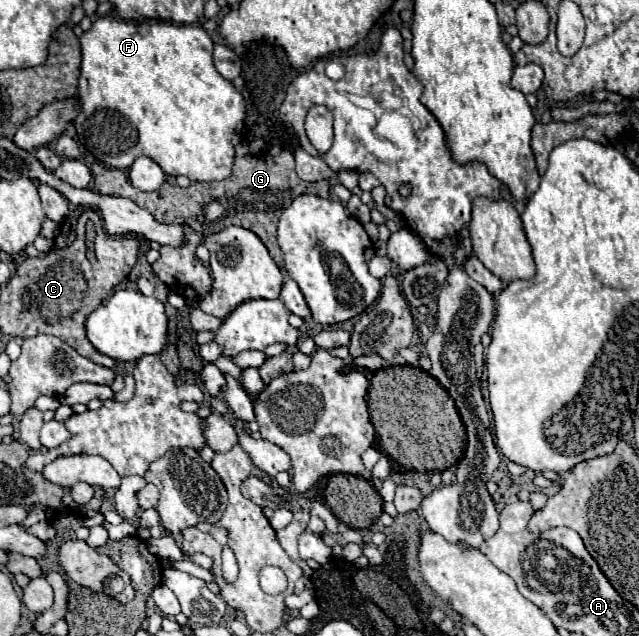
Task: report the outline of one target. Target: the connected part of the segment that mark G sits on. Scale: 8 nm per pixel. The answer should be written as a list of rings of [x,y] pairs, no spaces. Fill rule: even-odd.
[[[282,151],[276,157],[254,157],[254,155],[248,155],[242,159],[238,157],[234,161],[232,175],[222,179],[222,181],[210,181],[210,183],[194,181],[186,189],[178,187],[178,185],[164,183],[160,189],[150,191],[150,193],[136,189],[124,177],[124,171],[120,171],[120,169],[104,167],[100,163],[94,163],[90,169],[94,173],[94,185],[96,185],[98,193],[128,197],[136,205],[142,205],[144,209],[150,207],[150,213],[152,213],[152,217],[156,217],[156,221],[176,223],[180,219],[202,235],[218,233],[220,229],[230,227],[230,225],[238,225],[238,227],[244,227],[244,229],[258,233],[258,237],[262,239],[262,243],[266,245],[268,253],[272,255],[272,259],[276,261],[276,265],[280,269],[284,265],[284,255],[282,255],[282,249],[278,245],[276,223],[280,219],[282,209],[292,203],[290,199],[304,195],[304,193],[312,193],[318,197],[330,195],[330,183],[328,181],[306,183],[296,175],[294,155],[290,151]]]

